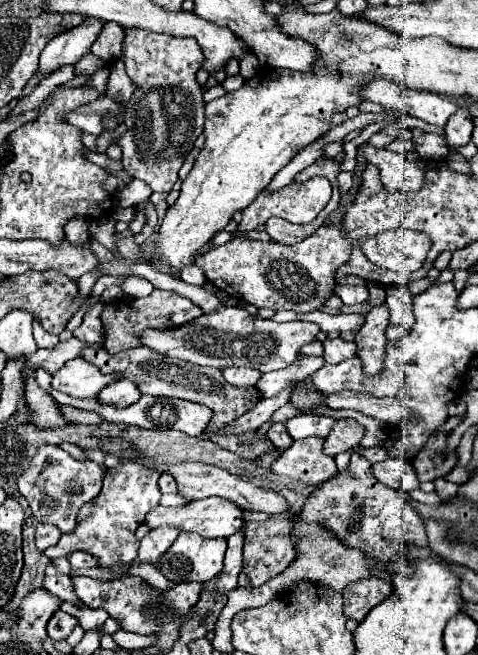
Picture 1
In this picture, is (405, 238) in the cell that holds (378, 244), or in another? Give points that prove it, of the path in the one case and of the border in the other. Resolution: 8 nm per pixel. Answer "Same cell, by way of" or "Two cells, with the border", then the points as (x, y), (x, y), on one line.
Same cell, by way of (392, 241)

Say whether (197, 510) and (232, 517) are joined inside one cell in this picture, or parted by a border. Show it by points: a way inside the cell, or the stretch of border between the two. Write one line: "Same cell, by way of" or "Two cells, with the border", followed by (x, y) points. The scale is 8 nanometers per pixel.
Same cell, by way of (213, 515)

